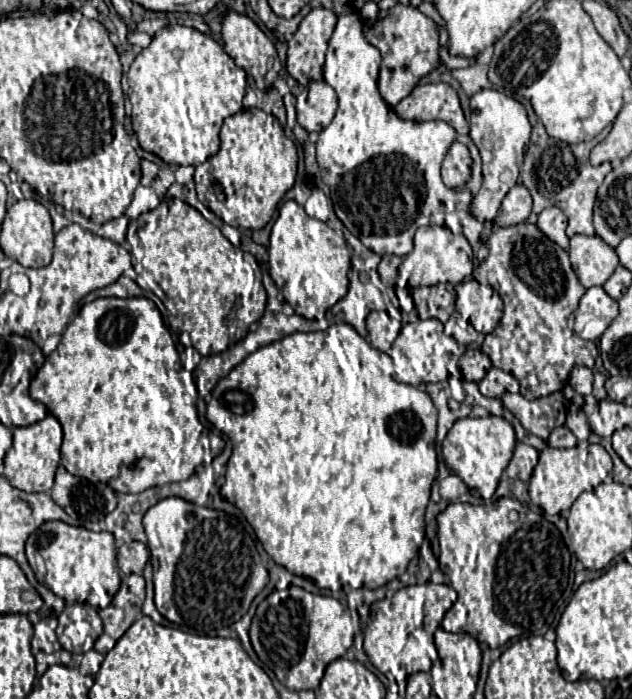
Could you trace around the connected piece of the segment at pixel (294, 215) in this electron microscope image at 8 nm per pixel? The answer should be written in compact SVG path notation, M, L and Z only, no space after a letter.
M294 200L282 204L278 220L270 234L270 276L282 292L284 300L294 308L298 316L308 320L324 318L326 310L342 300L348 292L348 270L352 250L344 236L326 222L310 218L302 206Z

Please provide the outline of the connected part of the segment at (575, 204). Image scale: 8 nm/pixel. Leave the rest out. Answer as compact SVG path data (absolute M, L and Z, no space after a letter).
M538 122L532 130L532 140L530 140L530 148L524 156L524 166L522 166L522 182L524 186L530 190L532 198L534 198L534 212L540 214L544 208L550 206L558 206L566 218L568 218L568 230L566 234L572 238L576 234L586 234L586 236L594 236L594 226L592 226L592 206L596 200L596 190L598 186L604 182L606 174L612 170L609 162L604 162L601 166L592 166L588 162L588 154L590 150L602 142L608 132L612 130L612 124L606 126L594 140L590 142L580 142L574 146L568 146L570 152L576 158L576 166L560 166L560 142L556 142L554 138L550 138L542 126L542 122Z

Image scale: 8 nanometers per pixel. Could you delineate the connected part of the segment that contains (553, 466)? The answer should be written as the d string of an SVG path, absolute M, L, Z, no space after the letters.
M582 444L568 450L546 446L540 452L540 462L536 466L534 480L530 480L532 504L540 506L546 520L555 524L559 519L552 519L553 517L566 518L576 498L582 492L594 490L594 486L602 484L610 470L612 470L612 458L600 444Z

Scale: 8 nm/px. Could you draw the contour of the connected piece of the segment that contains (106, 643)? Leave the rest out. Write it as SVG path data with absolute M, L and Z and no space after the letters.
M132 574L122 581L112 604L100 610L104 632L94 644L100 654L110 652L118 638L139 618L145 596L146 582L142 575Z

